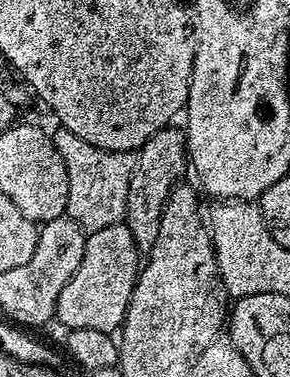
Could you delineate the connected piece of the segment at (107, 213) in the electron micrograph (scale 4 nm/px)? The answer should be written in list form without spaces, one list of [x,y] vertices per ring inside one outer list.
[[[62,127],[56,130],[53,140],[57,147],[57,155],[61,155],[65,171],[69,175],[66,216],[85,231],[120,224],[127,216],[129,183],[135,173],[136,154],[105,151],[101,147],[93,147],[93,143],[85,143],[85,139],[81,139],[81,135],[73,135],[73,131]]]

